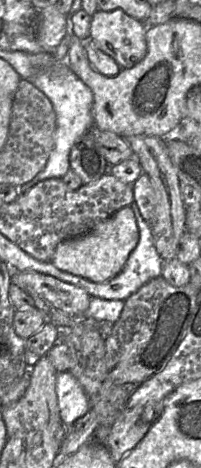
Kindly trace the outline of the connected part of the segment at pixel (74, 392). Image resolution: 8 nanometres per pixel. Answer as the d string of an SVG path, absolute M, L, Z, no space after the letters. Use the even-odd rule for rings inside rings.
M70 371L57 372L56 394L60 415L67 429L90 409L86 392Z

